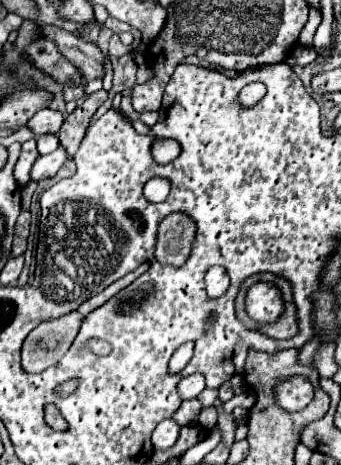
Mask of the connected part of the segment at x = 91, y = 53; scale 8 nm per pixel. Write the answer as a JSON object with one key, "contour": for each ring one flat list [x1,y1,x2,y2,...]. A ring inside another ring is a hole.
{"contour":[[44,25,42,33,46,39,54,41,58,51,76,65,76,69,82,73,82,77,86,79,87,85,85,95,90,95,102,89,102,80,94,79,94,77,102,77,104,75,104,55,100,53,100,49,94,43,86,43,80,37,72,35,66,29,60,29,56,25]]}

